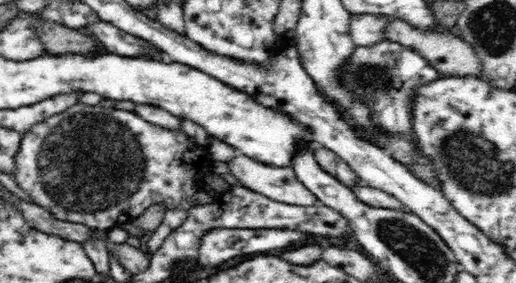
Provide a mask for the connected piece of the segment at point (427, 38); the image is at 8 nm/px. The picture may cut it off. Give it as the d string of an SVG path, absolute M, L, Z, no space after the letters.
M392 19L388 30L386 30L386 38L388 41L399 42L404 46L409 46L418 51L430 64L446 77L458 76L475 76L481 77L480 59L474 55L472 47L468 42L460 38L458 33L450 30L445 30L440 27L440 31L422 31L410 27L409 24L402 20Z

